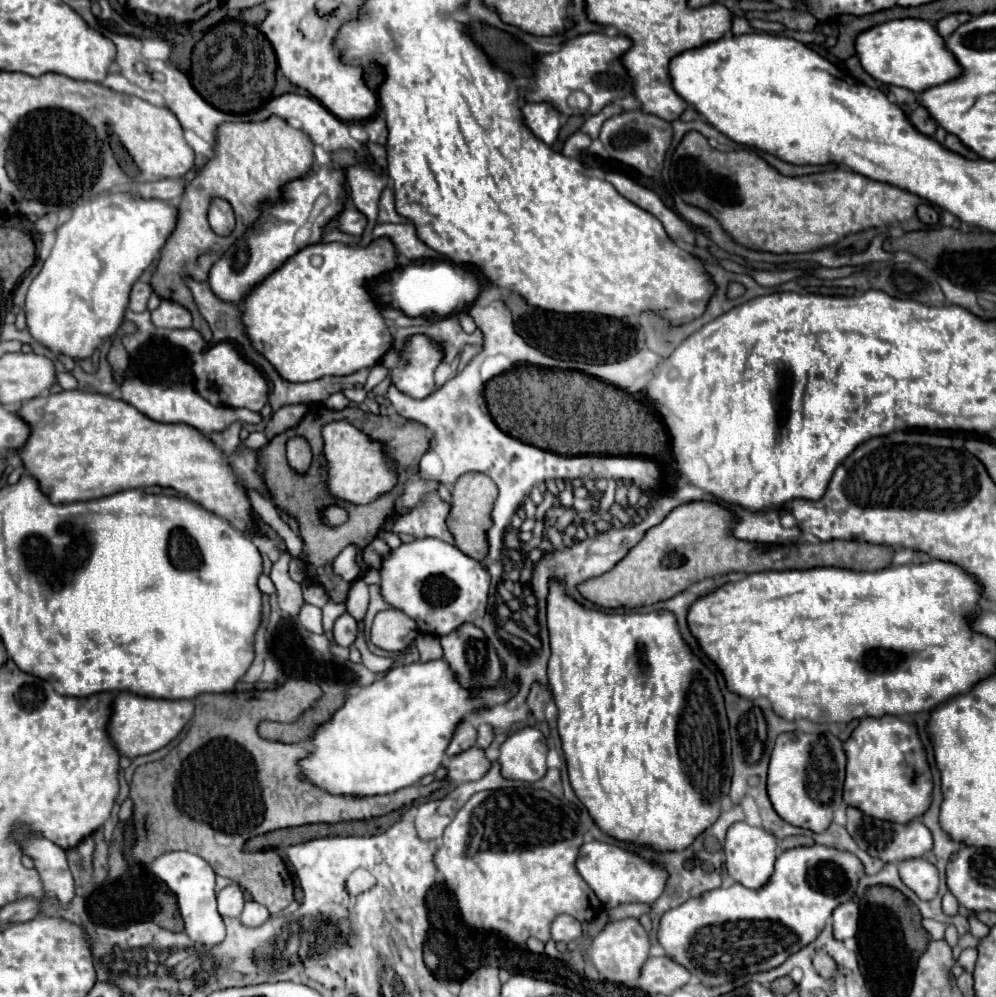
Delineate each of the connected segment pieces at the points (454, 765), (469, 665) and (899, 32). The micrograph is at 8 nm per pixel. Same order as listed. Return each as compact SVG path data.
M472 746L470 750L446 760L444 766L448 768L448 780L458 784L482 778L490 770L490 760L482 748Z
M462 624L460 628L456 628L456 632L442 636L442 648L444 648L444 660L454 670L458 682L464 688L472 690L472 694L476 694L476 690L480 686L496 686L498 684L498 680L502 676L500 660L496 656L496 650L492 648L490 640L484 636L482 628L478 628L476 624Z
M906 18L874 26L858 36L856 52L860 64L870 76L874 76L884 84L908 88L916 94L932 86L956 80L962 74L962 66L952 56L952 52L948 52L940 32L936 32L936 26L926 20Z

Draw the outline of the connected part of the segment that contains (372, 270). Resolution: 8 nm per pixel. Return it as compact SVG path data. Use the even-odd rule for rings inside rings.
M380 238L380 240L372 240L368 246L362 246L362 244L342 244L342 242L328 242L328 244L312 244L312 246L306 246L304 250L300 250L298 254L294 254L290 260L286 260L276 272L272 272L262 284L258 284L244 300L244 326L246 326L246 332L254 344L254 348L264 354L270 364L280 372L282 378L290 380L290 382L312 382L312 380L318 380L322 376L348 376L356 370L362 370L362 368L372 368L376 366L384 352L388 352L392 348L392 332L390 328L386 326L386 320L382 316L382 306L372 298L370 290L368 290L368 282L370 280L376 280L392 270L398 268L398 256L396 256L396 248L394 244L388 240L388 238ZM314 256L320 256L322 262L320 264L314 264Z

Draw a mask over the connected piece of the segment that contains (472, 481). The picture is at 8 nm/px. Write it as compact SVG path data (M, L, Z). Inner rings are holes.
M468 472L468 474L460 476L458 482L454 484L452 510L450 510L450 516L448 516L448 526L450 526L450 532L454 534L456 546L474 560L482 560L488 552L488 540L486 540L488 528L490 528L488 516L494 508L496 496L498 496L496 484L492 482L492 478L488 480L488 476L484 476L480 472ZM488 486L490 486L490 492L488 492Z

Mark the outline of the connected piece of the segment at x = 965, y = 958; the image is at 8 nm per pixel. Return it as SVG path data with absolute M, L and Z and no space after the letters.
M968 948L961 952L957 959L957 963L967 972L972 973L977 960L978 952L975 948Z

